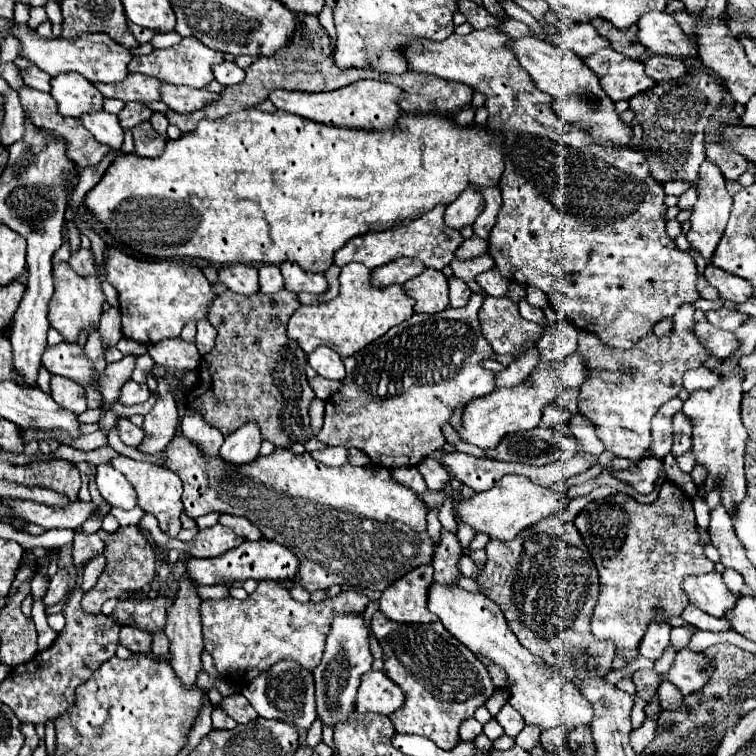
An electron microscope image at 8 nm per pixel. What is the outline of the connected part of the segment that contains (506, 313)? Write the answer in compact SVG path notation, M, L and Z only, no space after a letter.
M486 296L478 312L478 320L484 338L490 342L496 354L512 354L518 358L544 334L542 326L520 316L518 306L510 298L504 298L502 302L500 298Z

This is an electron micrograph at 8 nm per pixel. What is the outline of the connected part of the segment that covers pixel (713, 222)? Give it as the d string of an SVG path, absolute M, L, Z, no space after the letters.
M708 160L700 166L696 192L698 192L698 202L692 208L692 216L690 216L692 228L686 234L686 238L688 238L688 242L690 242L690 246L694 250L698 250L706 260L710 260L714 250L716 250L716 246L718 246L718 242L720 242L720 238L722 238L722 234L724 234L728 216L730 216L730 210L732 210L732 196L724 188L724 176Z

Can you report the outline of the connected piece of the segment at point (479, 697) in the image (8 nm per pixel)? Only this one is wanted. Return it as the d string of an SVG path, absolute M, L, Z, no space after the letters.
M376 612L370 620L372 632L384 650L384 672L404 692L404 706L388 718L400 734L418 734L432 740L442 750L452 750L458 742L462 720L470 718L494 692L484 664L444 630L442 622L398 624Z

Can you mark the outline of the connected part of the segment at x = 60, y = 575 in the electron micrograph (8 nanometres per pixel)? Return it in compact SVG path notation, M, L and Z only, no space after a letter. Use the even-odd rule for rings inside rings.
M58 570L56 576L52 576L50 580L50 588L44 596L44 606L54 606L56 602L60 602L62 596L66 594L66 586L68 586L68 570Z

